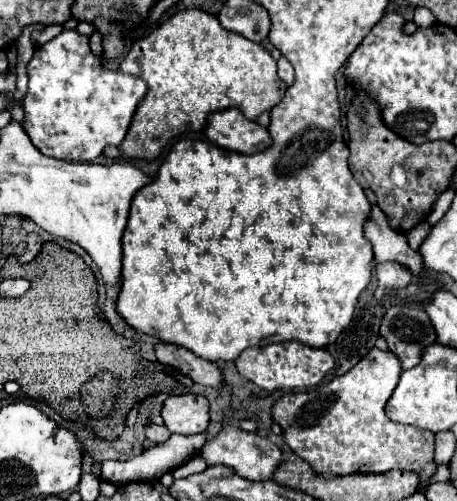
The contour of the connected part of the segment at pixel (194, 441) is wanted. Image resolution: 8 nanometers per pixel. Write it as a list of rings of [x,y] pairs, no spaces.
[[[172,434],[166,442],[156,444],[150,450],[144,450],[142,454],[130,458],[130,460],[104,460],[102,462],[102,480],[112,484],[128,484],[128,482],[144,482],[144,480],[160,480],[166,472],[172,472],[174,468],[186,464],[192,456],[196,456],[206,442],[206,434],[194,434],[194,436],[180,436]]]

